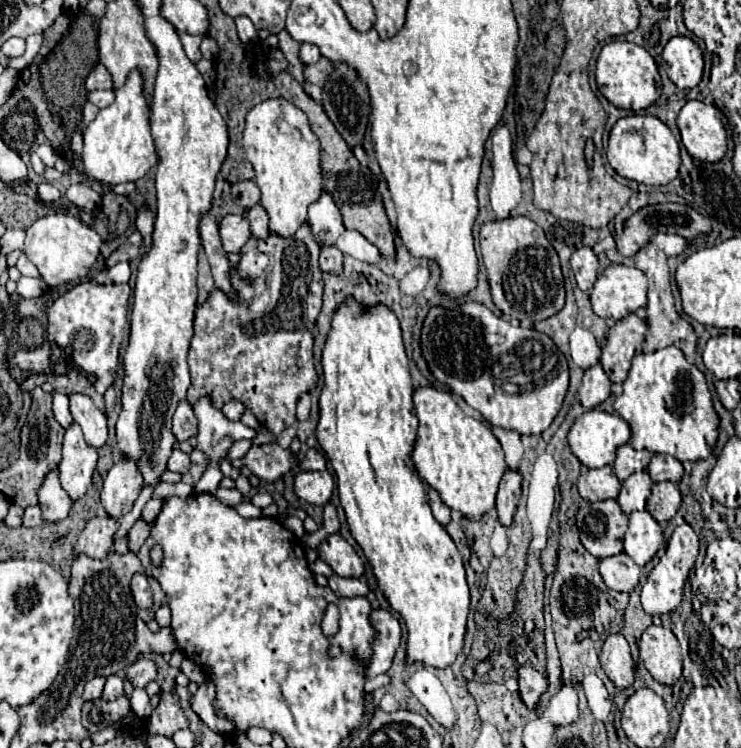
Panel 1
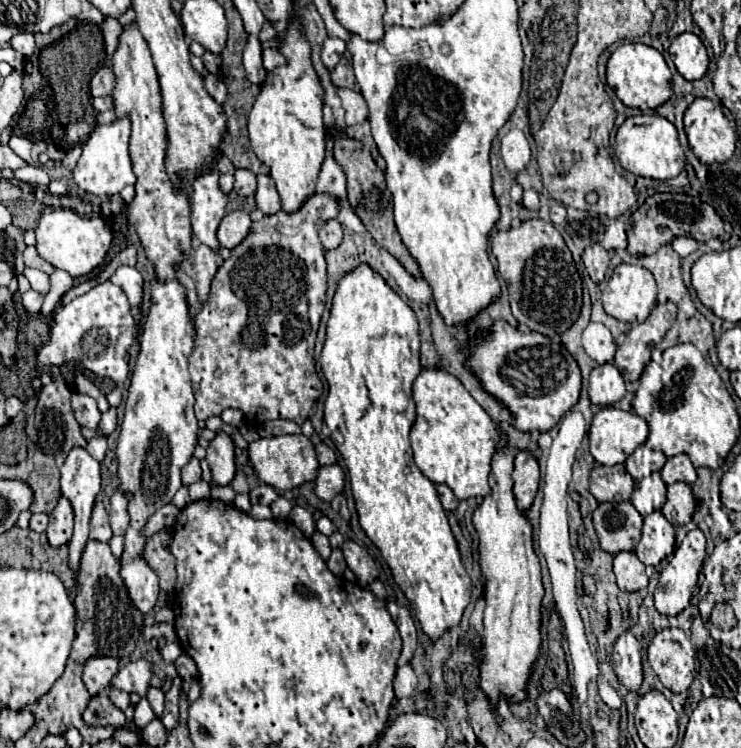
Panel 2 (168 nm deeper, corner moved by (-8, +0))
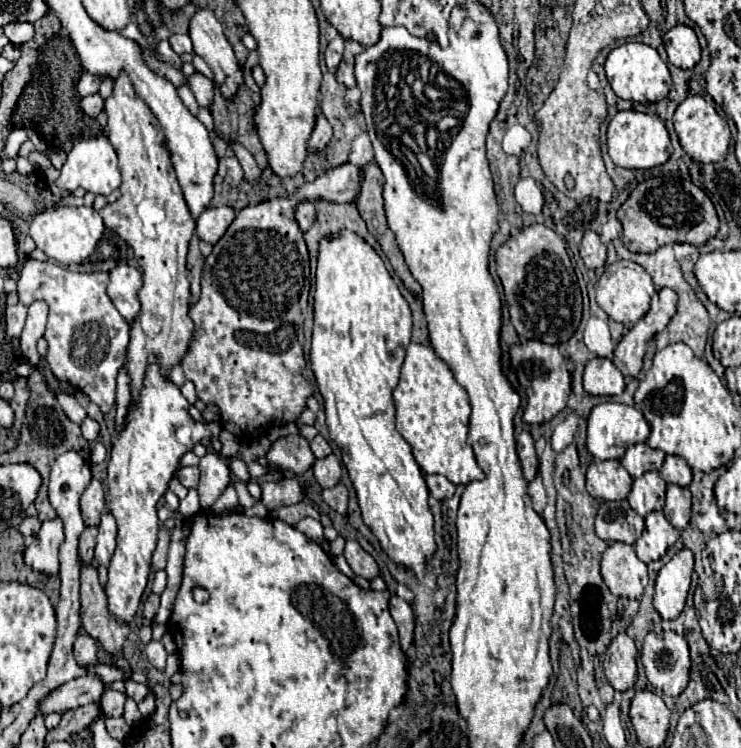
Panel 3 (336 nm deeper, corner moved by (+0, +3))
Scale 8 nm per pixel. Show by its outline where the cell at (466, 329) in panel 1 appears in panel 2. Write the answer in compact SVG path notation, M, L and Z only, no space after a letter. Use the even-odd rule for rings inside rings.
M496 321L490 337L472 343L468 367L480 377L484 389L514 413L520 431L550 431L580 397L580 369L574 357L542 333L522 333L506 321Z

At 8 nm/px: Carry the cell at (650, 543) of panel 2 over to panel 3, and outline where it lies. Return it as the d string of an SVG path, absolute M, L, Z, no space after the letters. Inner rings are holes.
M650 512L646 516L646 528L642 536L636 540L636 556L642 562L658 560L666 554L666 550L676 542L678 532L674 526L662 516L662 512Z

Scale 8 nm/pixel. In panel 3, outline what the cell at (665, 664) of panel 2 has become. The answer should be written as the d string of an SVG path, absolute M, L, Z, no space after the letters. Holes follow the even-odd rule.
M666 630L662 634L648 632L642 644L640 660L644 664L648 682L658 694L678 696L686 688L690 654L684 636L676 634L674 630Z

